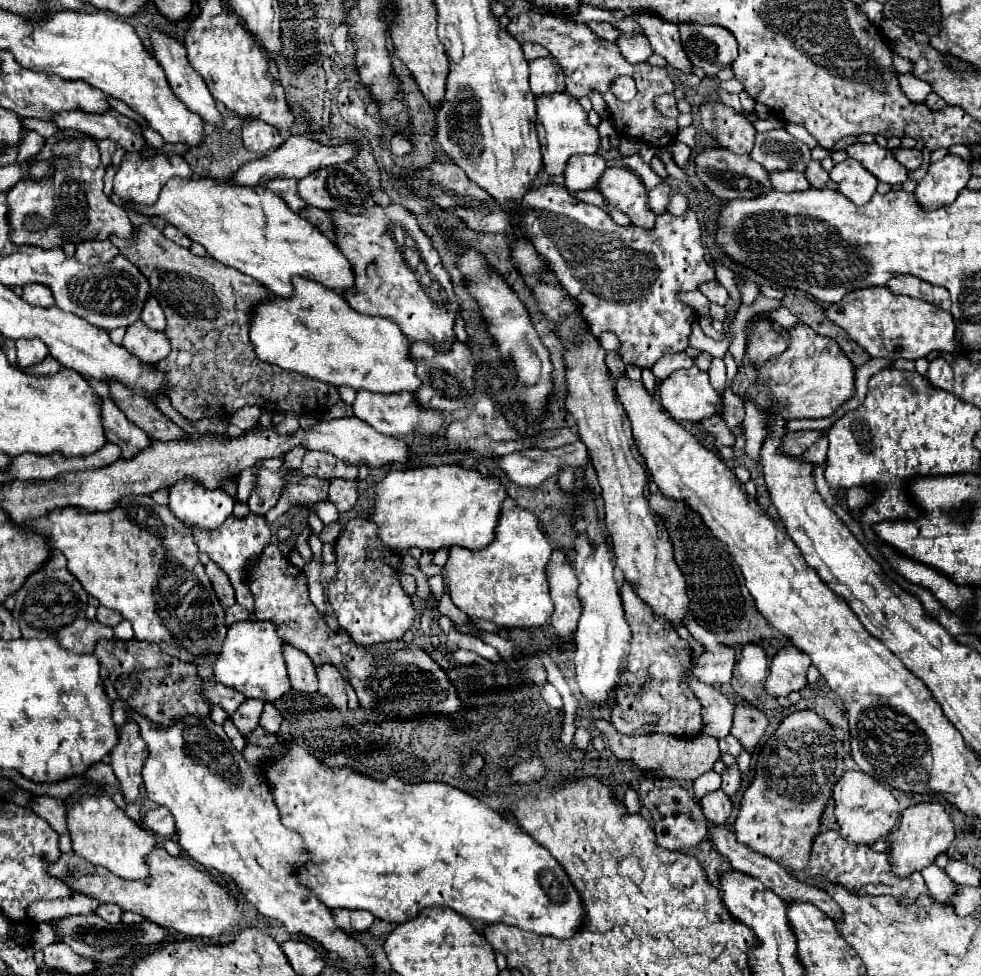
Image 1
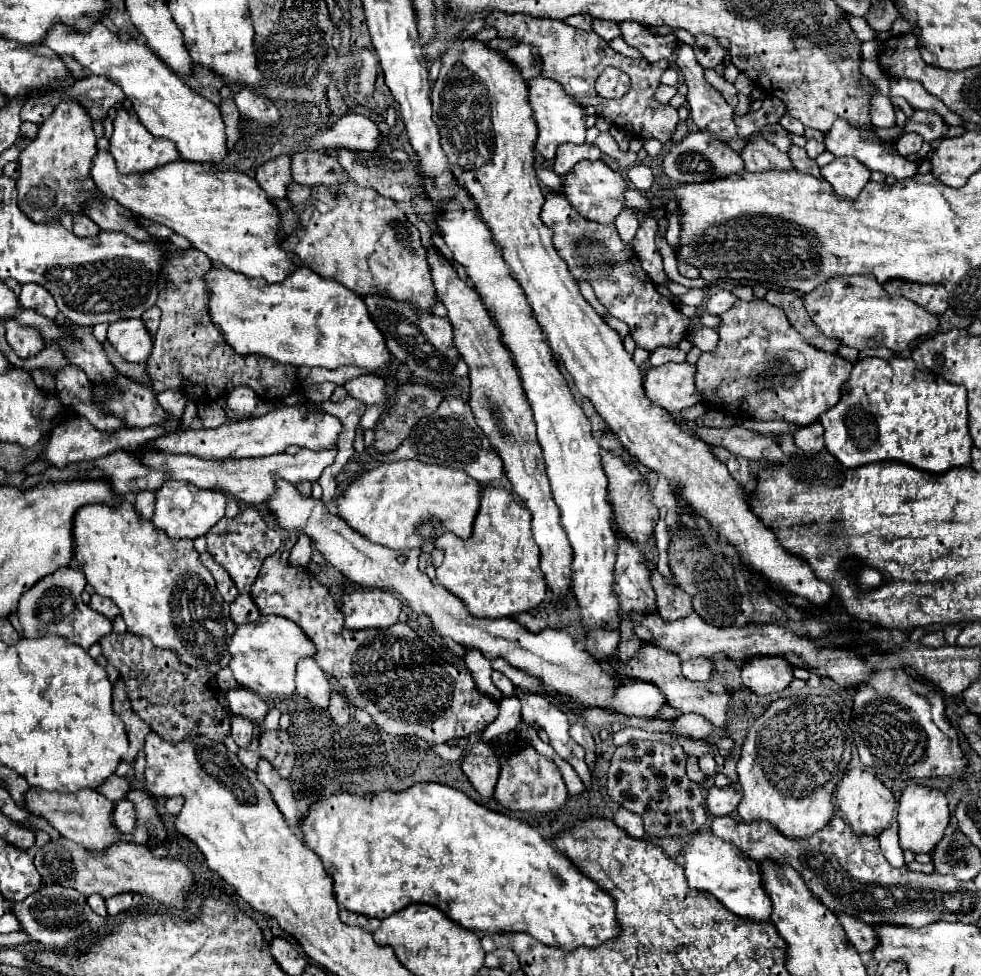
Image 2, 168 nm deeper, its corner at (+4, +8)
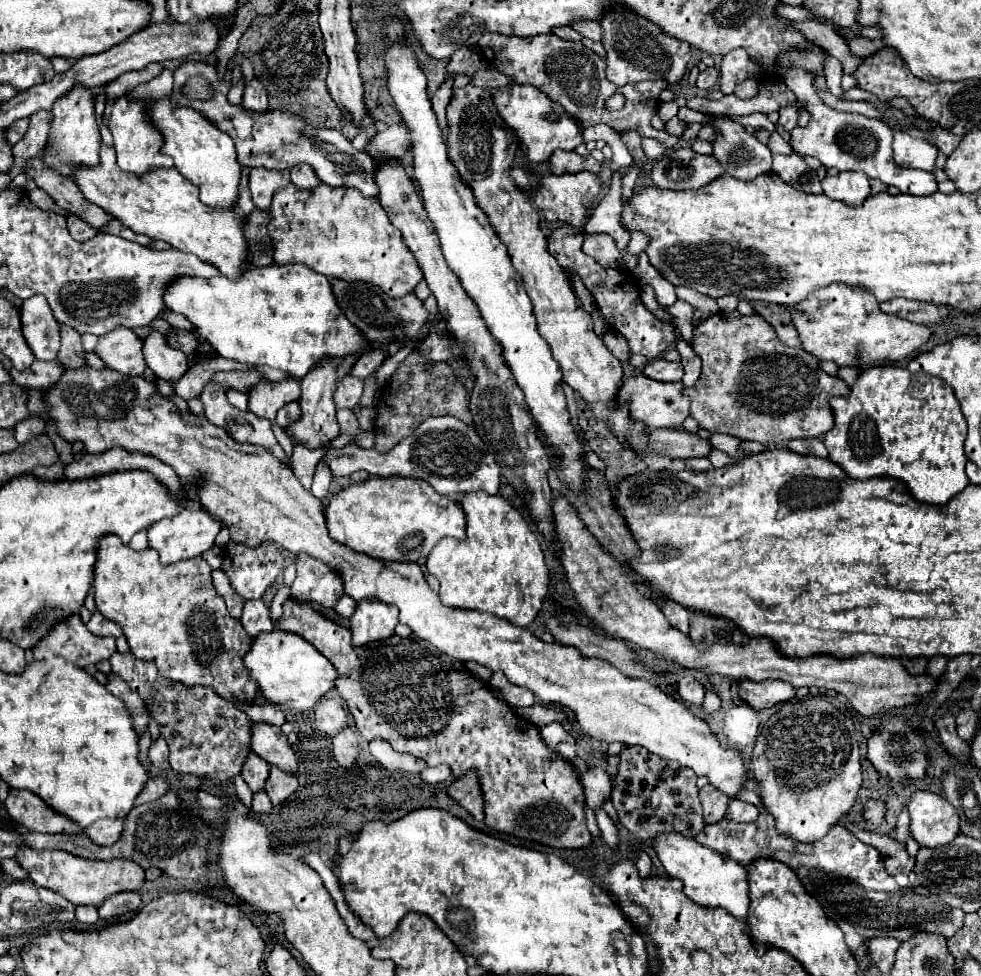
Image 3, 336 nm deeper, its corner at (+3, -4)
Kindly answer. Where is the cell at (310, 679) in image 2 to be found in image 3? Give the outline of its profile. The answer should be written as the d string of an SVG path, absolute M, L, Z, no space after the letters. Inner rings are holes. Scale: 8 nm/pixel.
M338 696L322 698L314 710L314 720L316 720L316 728L330 738L350 726L348 712L344 710L344 700Z

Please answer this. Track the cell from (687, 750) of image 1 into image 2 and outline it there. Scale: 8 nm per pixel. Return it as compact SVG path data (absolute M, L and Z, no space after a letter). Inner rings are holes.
M689 756L689 758L687 758L685 772L687 772L687 776L689 776L691 780L695 780L695 782L703 782L703 780L705 780L705 774L699 770L699 766L697 766L697 758L695 758L695 756Z

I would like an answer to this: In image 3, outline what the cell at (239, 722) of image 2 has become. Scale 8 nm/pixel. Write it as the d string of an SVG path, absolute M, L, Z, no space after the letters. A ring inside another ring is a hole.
M254 752L248 754L248 762L244 762L244 770L242 770L242 778L248 784L248 788L256 794L262 792L268 780L268 772L270 772L270 764L264 762L260 756L256 756Z

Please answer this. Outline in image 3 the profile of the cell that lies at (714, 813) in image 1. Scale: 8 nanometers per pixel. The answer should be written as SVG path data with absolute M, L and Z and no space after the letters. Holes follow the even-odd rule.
M730 800L728 804L728 814L726 818L732 820L732 822L754 822L758 818L758 808L754 804L748 804L748 802L742 802L742 800Z

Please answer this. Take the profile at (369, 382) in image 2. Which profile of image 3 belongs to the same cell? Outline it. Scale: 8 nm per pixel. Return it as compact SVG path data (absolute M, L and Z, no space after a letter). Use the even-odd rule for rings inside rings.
M346 374L342 380L336 382L336 392L334 392L334 404L336 408L354 408L360 402L362 396L362 380Z

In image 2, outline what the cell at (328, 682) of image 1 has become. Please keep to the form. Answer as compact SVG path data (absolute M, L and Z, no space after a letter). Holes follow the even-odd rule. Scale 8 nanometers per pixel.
M331 684L331 698L329 698L329 708L327 710L329 710L333 722L337 722L339 726L345 726L351 720L349 704L347 704L345 696L337 690L335 684Z

